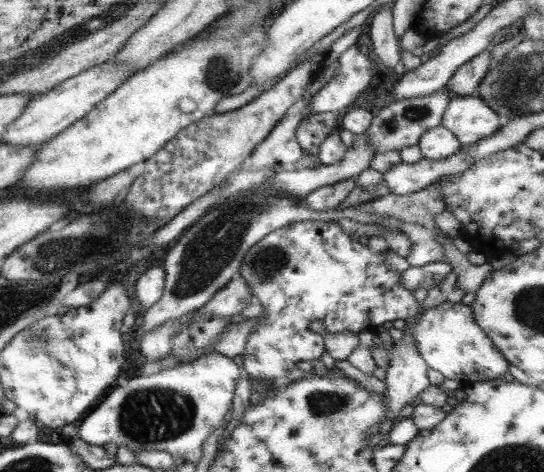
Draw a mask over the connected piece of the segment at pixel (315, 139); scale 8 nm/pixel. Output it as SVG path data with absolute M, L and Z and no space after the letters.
M331 111L303 115L296 125L295 137L302 153L314 155L318 159L318 147L321 140L339 126L342 112Z

